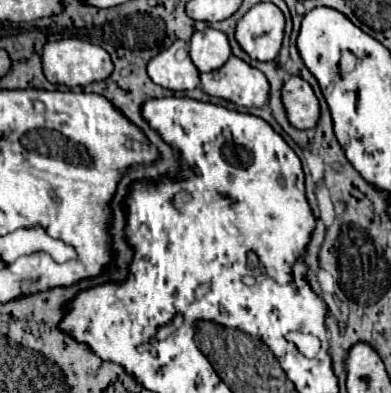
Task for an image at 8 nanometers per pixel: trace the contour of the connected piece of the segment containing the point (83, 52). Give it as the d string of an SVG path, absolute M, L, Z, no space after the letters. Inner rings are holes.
M67 38L67 40L59 40L59 42L47 42L45 48L43 48L43 54L41 54L41 60L43 60L45 78L51 84L65 84L69 88L87 86L91 82L105 80L113 72L111 56L101 46L95 46L91 42L83 42L83 40L77 40L77 38Z

